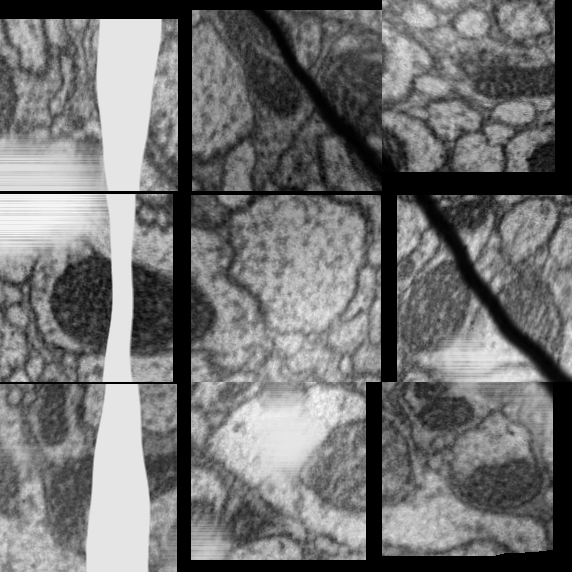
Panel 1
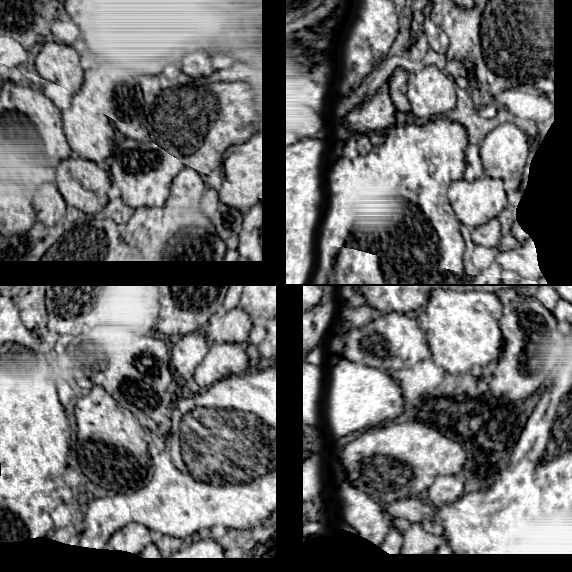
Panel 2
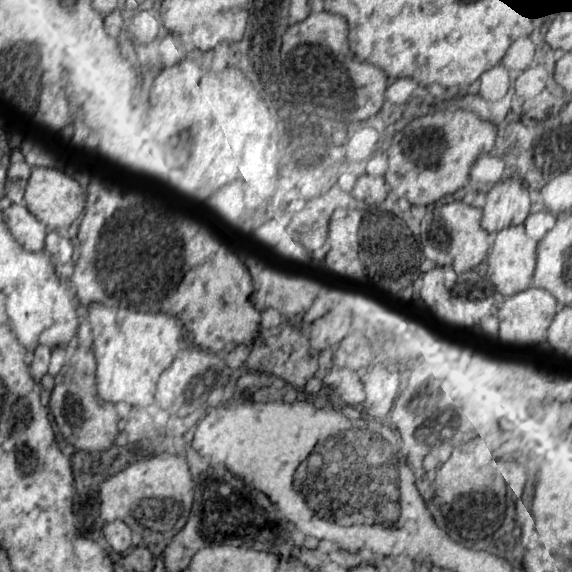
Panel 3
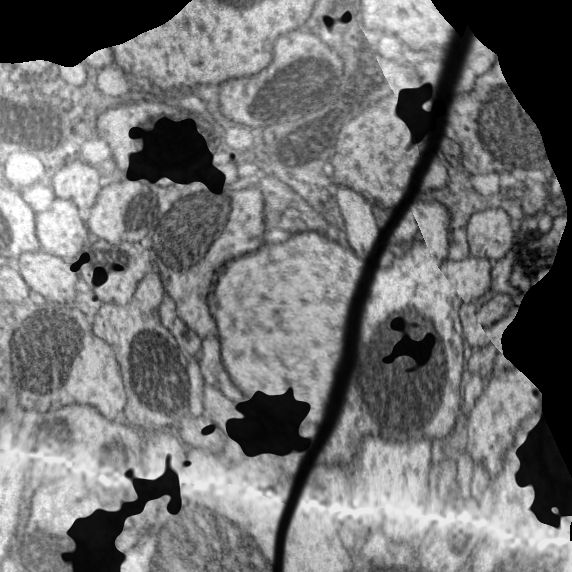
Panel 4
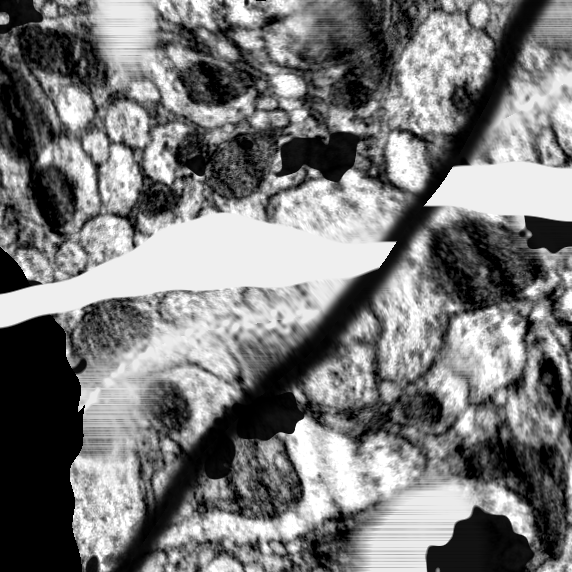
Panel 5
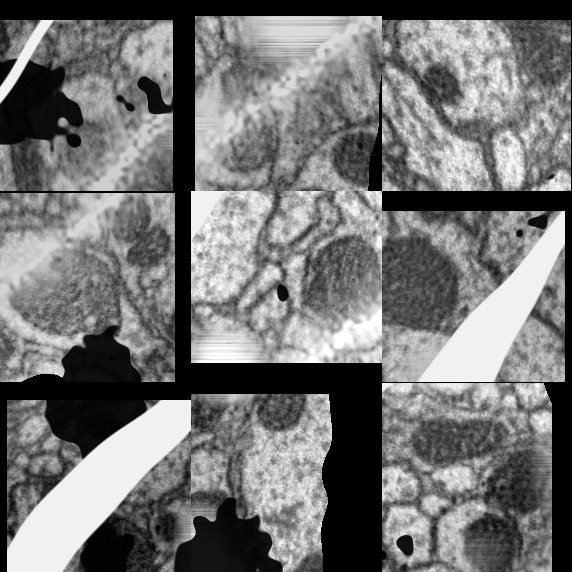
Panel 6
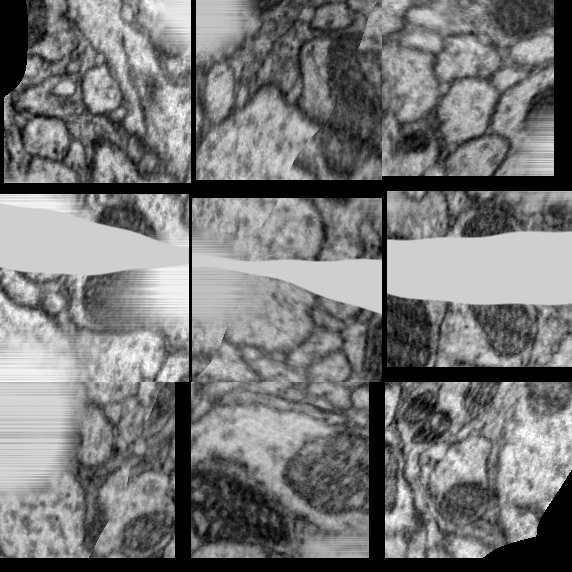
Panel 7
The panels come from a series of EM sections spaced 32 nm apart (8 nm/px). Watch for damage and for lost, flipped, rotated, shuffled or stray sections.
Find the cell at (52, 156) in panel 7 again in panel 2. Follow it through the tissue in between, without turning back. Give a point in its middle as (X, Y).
(504, 152)

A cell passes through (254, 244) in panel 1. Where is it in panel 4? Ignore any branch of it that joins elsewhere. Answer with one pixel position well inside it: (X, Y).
(311, 317)

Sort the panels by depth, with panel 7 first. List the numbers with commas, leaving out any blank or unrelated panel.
7, 6, 3, 5, 4, 1, 2

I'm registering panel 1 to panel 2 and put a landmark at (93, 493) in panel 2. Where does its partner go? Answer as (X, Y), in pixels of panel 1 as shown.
(533, 511)

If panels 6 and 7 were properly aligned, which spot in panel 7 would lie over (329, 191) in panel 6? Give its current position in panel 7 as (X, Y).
(370, 214)

